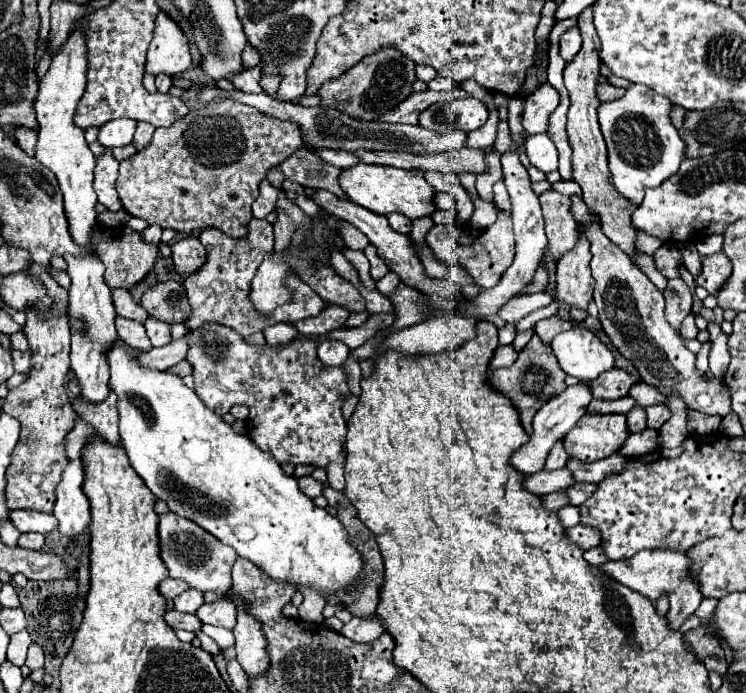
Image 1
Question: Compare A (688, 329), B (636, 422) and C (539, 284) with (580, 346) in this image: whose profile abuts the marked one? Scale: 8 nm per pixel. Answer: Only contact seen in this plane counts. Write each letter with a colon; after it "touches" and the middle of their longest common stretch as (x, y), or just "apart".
A: apart
B: apart
C: apart

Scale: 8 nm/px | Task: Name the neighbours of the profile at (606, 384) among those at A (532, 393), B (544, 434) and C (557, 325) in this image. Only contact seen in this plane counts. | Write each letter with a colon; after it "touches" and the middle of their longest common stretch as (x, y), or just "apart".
A: apart
B: touches (590, 390)
C: apart

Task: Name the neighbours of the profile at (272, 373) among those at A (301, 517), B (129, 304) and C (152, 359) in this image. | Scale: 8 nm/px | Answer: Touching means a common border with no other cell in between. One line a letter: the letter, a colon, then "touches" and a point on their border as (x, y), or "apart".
A: touches (262, 450)
B: apart
C: touches (189, 346)

